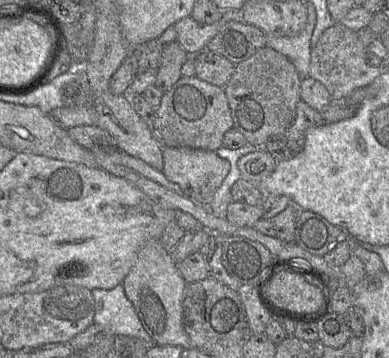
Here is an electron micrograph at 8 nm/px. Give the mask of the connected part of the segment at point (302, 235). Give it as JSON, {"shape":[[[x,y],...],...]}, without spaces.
{"shape":[[[302,210],[296,224],[295,243],[305,251],[323,256],[343,238],[343,231],[318,213]]]}

